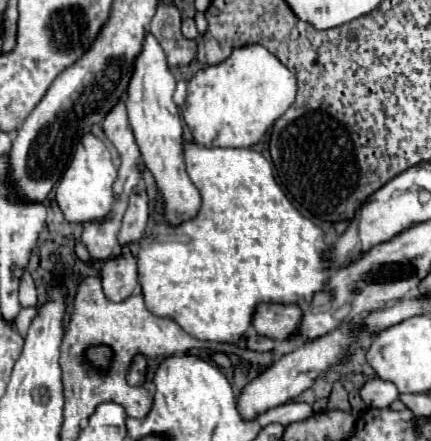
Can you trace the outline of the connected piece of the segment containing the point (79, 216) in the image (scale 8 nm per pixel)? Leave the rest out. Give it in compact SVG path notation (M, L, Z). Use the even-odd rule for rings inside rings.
M84 134L74 150L72 162L66 168L58 188L56 188L56 202L60 206L60 210L64 212L68 222L102 222L104 214L110 212L112 202L114 202L114 194L112 194L112 184L116 180L116 168L110 160L110 152L104 140L100 140L94 134Z

